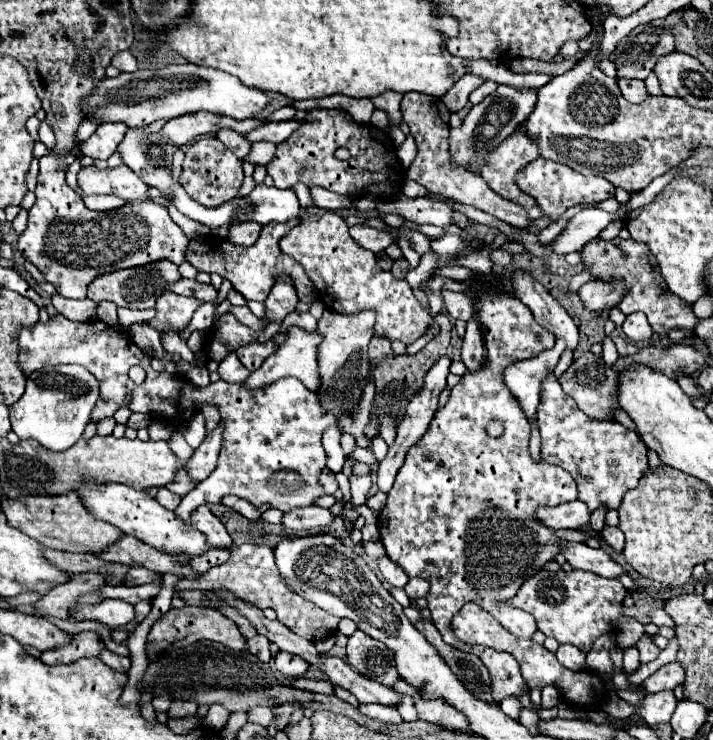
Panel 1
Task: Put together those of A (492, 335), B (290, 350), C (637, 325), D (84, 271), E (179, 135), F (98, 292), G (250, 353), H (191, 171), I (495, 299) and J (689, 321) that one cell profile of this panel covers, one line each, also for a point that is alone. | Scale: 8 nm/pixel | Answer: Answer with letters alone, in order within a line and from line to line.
A I
B
C
D
E
F
G
H
J

